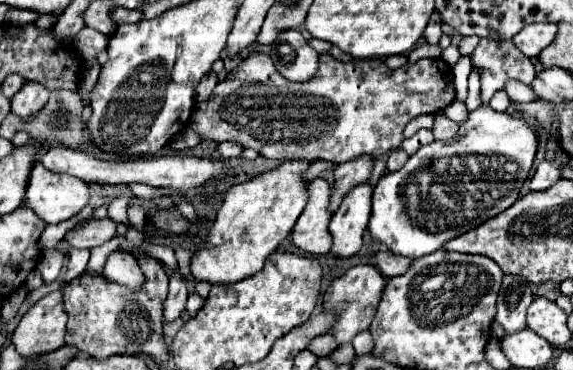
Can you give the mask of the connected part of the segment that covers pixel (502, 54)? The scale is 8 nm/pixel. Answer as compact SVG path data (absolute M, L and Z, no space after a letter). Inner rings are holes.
M483 37L469 57L481 75L483 105L489 105L493 93L505 89L505 83L509 79L519 79L525 85L531 85L535 77L531 59L525 57L511 39L495 41Z

